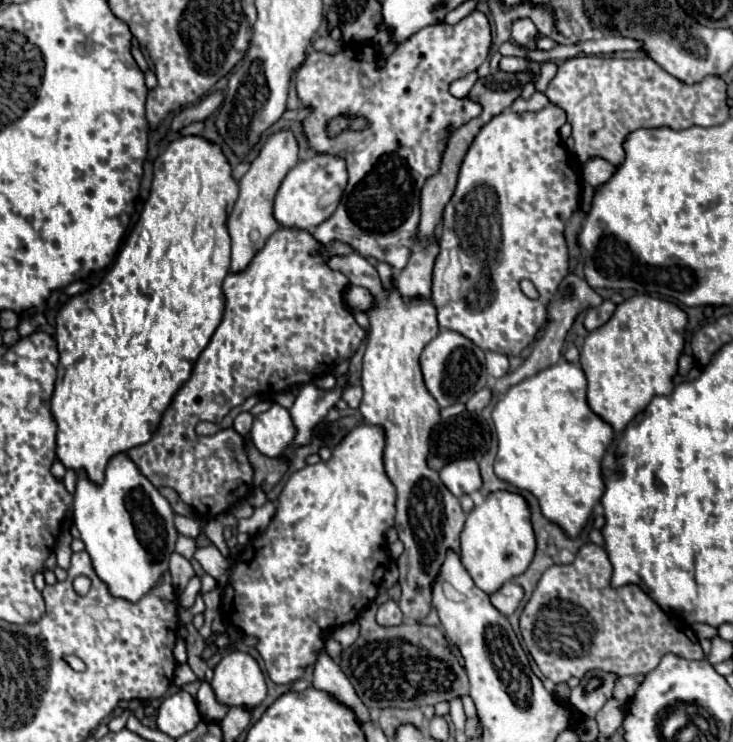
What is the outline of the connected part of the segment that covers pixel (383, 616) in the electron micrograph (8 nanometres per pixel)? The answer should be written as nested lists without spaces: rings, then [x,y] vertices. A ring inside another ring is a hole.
[[[391,599],[387,603],[383,603],[377,609],[377,623],[383,627],[393,627],[393,625],[401,625],[403,623],[403,613],[397,607],[397,603],[393,603]]]

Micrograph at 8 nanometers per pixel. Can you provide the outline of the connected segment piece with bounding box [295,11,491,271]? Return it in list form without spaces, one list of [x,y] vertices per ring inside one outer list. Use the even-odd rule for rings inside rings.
[[[473,11],[457,25],[437,23],[417,31],[411,39],[397,45],[397,51],[391,53],[385,67],[377,67],[375,63],[377,49],[369,41],[345,43],[343,51],[337,55],[327,55],[321,51],[313,51],[311,55],[307,55],[295,77],[299,101],[303,107],[311,111],[303,119],[303,131],[307,135],[309,147],[317,155],[337,155],[345,159],[349,173],[349,181],[337,211],[325,223],[313,229],[313,237],[321,245],[331,245],[335,241],[347,243],[355,251],[359,251],[361,257],[375,257],[377,261],[383,261],[397,271],[405,267],[417,241],[421,187],[427,177],[439,171],[441,153],[449,131],[461,127],[463,123],[481,113],[479,103],[473,103],[469,99],[455,99],[449,93],[449,83],[475,71],[487,59],[489,47],[491,47],[489,21],[481,11]],[[341,113],[355,113],[367,117],[369,129],[343,133],[335,139],[325,137],[325,121]]]

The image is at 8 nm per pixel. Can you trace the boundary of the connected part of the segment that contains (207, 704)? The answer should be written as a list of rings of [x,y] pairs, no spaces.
[[[205,681],[201,683],[199,693],[197,693],[197,707],[199,707],[201,715],[203,715],[207,721],[213,721],[213,723],[221,723],[221,719],[225,717],[225,711],[227,711],[225,705],[217,703],[211,685],[207,685]]]

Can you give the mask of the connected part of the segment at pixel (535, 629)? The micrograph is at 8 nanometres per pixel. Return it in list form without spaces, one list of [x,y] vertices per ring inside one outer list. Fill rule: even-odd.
[[[585,543],[573,563],[569,565],[553,565],[549,567],[539,585],[535,587],[531,599],[523,607],[521,613],[521,635],[523,641],[535,659],[541,673],[553,683],[565,683],[571,677],[583,677],[591,669],[603,669],[617,675],[649,675],[661,657],[673,653],[683,659],[703,659],[701,645],[693,633],[693,629],[681,619],[667,615],[659,609],[655,601],[651,601],[639,587],[625,585],[621,589],[611,587],[611,561],[607,551],[599,545]]]

